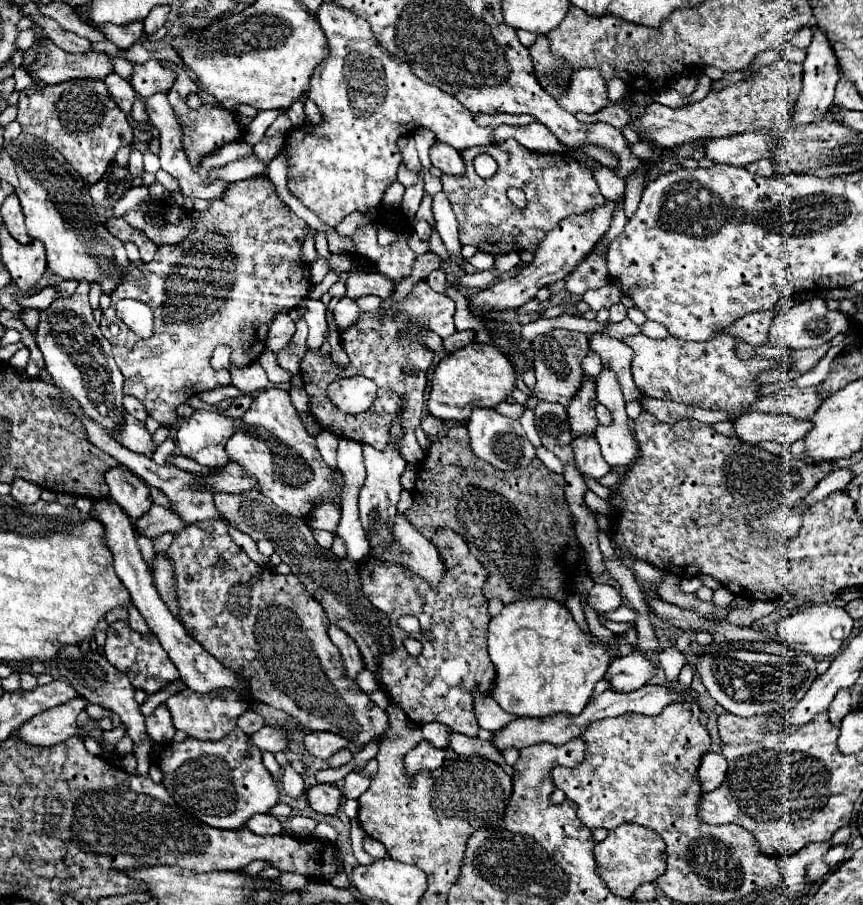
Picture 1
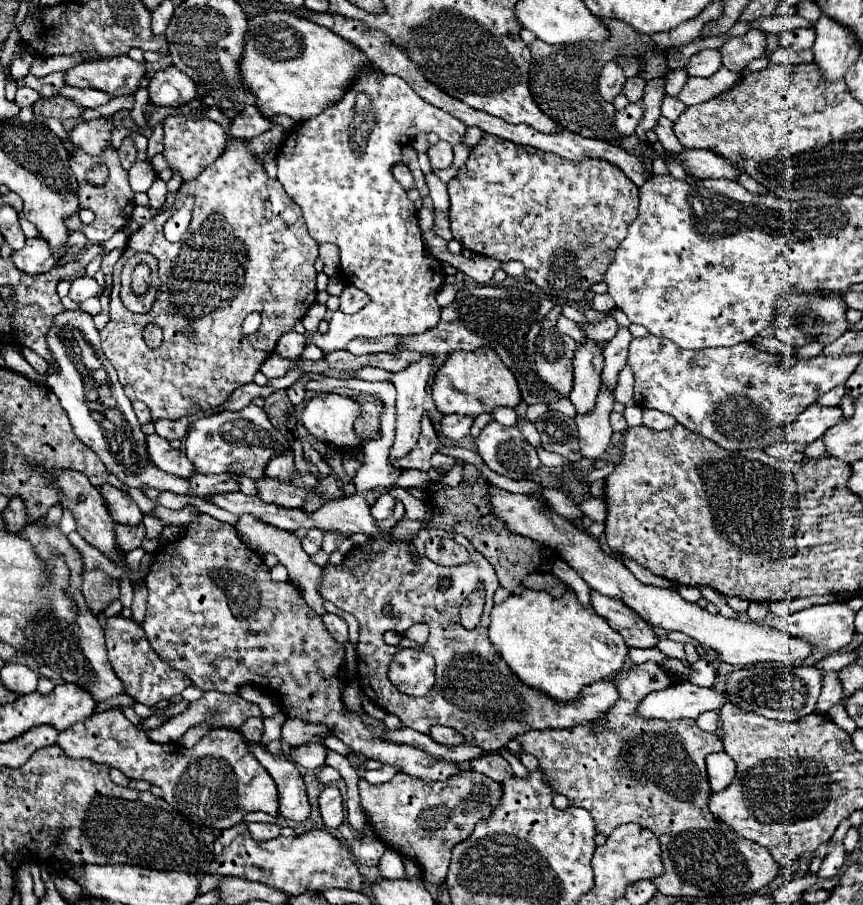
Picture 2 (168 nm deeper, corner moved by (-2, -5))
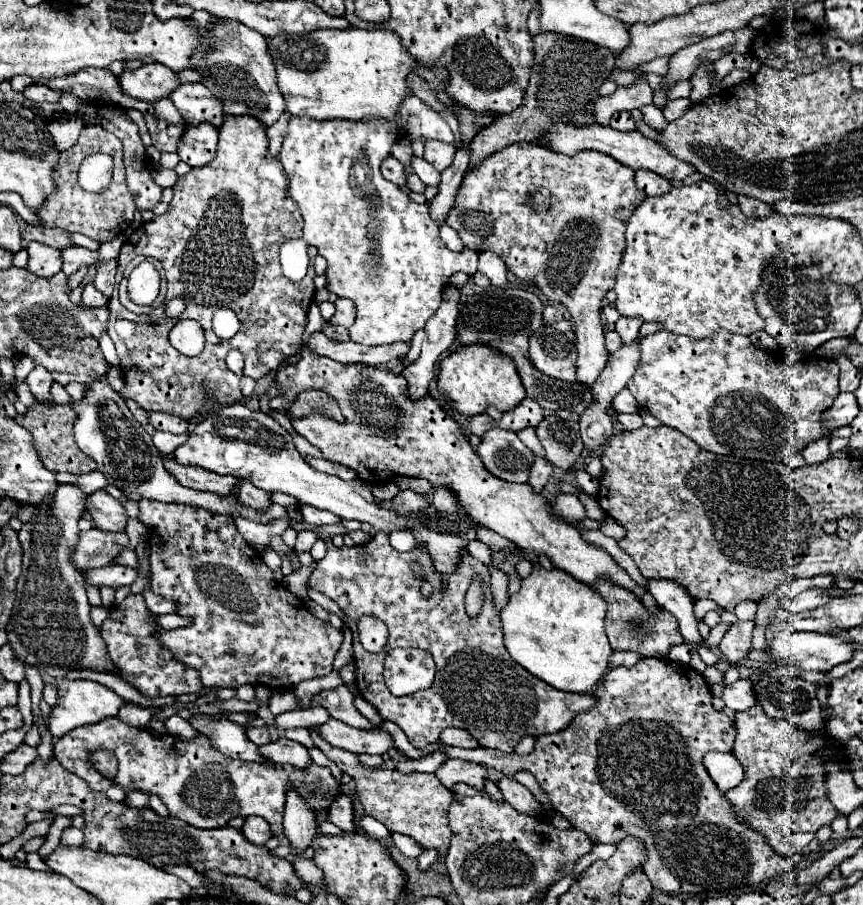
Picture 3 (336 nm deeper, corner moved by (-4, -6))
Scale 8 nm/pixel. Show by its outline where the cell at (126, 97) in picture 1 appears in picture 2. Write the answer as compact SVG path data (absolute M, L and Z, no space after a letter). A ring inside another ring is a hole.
M69 86L61 88L59 94L75 98L75 102L81 102L81 106L85 106L85 108L99 108L113 98L113 96L107 96L101 90L79 90L79 88L69 88Z

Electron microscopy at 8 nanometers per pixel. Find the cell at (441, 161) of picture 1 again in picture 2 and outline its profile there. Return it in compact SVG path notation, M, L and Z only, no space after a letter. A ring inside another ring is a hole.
M437 142L435 146L429 148L427 152L429 160L431 160L431 168L451 168L453 164L453 148L447 146L447 142Z

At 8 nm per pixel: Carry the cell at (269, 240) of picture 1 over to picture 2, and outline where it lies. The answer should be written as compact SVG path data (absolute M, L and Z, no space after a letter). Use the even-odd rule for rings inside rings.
M243 140L229 142L227 150L219 160L215 160L215 164L207 166L193 182L183 184L177 192L177 202L173 208L161 210L149 224L139 228L129 238L129 244L113 272L111 320L101 330L101 348L113 362L127 398L131 402L145 402L153 420L179 420L193 404L197 404L201 410L221 406L233 390L253 382L255 372L261 368L265 358L273 354L275 342L285 332L291 332L295 322L301 320L317 300L317 272L313 268L315 258L319 256L317 242L309 236L299 206L287 198L281 182L269 178L263 166L255 162L255 152L245 148ZM185 194L193 194L197 198L193 220L179 242L169 242L163 236L163 226L171 218L173 208L183 206ZM139 250L147 250L159 260L159 280L163 282L151 312L145 314L127 310L119 298L121 268ZM251 312L259 312L263 322L255 334L245 336L241 326L245 316ZM147 324L157 324L163 330L163 342L159 348L149 348L145 344L143 330ZM185 328L191 328L191 334L185 334Z

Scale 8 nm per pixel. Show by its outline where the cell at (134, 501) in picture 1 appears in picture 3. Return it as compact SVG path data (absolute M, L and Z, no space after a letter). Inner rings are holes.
M103 489L87 497L87 513L101 531L125 531L127 515L123 505Z

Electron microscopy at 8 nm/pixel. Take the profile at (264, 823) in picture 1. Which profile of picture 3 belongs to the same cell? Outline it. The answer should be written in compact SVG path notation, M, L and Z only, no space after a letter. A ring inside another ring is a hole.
M247 817L241 827L241 833L253 845L263 845L271 837L269 823L265 823L265 819L261 819L261 817Z

